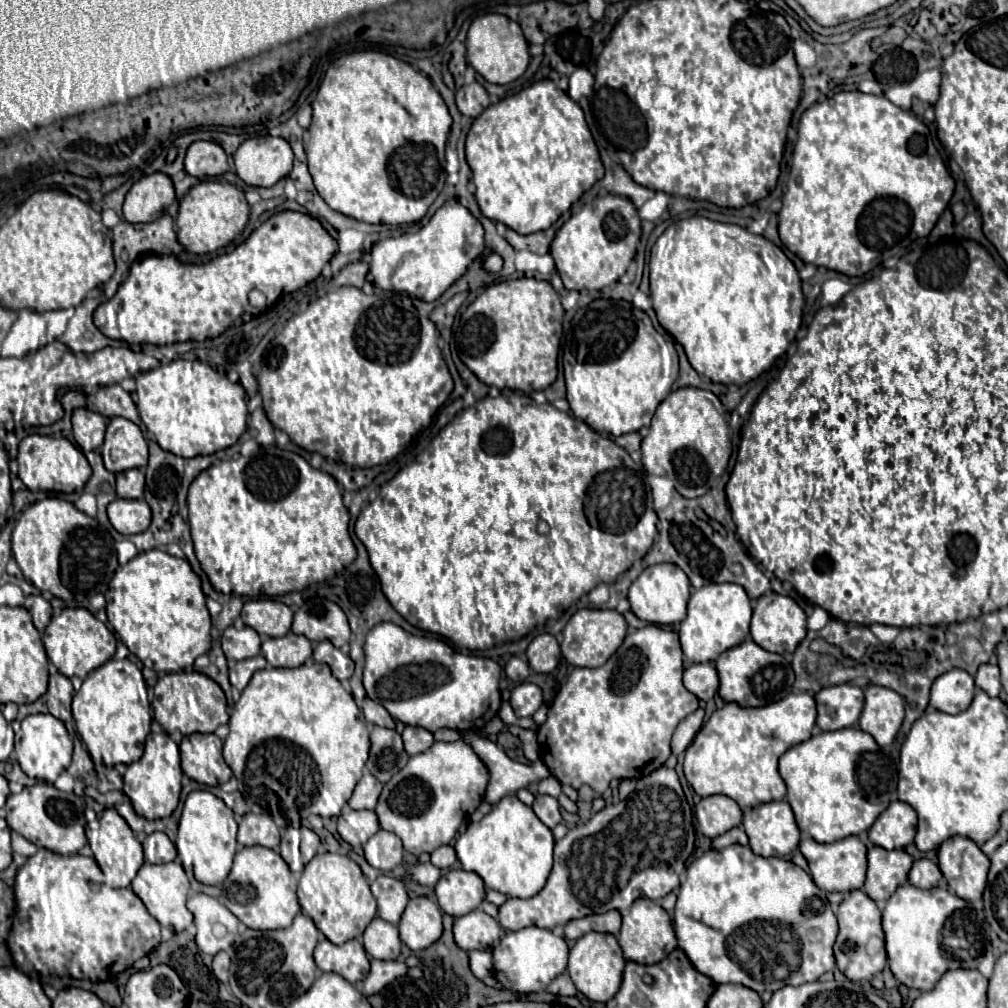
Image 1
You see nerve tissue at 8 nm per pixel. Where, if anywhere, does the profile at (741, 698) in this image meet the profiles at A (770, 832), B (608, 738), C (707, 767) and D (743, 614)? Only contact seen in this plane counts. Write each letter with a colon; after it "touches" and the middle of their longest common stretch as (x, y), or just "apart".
A: apart
B: apart
C: touches (760, 706)
D: touches (731, 647)

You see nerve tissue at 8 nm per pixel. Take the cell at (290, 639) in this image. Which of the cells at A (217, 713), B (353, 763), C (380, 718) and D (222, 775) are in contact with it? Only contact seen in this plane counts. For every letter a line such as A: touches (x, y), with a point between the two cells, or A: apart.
A: apart
B: touches (289, 667)
C: apart
D: apart

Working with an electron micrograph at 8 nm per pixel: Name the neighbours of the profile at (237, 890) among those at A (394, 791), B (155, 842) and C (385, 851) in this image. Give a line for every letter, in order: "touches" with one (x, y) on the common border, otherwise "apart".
A: apart
B: apart
C: apart

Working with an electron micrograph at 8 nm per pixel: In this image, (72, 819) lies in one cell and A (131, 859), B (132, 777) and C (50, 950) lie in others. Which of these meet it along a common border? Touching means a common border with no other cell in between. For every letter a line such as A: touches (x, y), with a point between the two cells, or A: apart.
A: touches (86, 834)
B: apart
C: touches (59, 853)

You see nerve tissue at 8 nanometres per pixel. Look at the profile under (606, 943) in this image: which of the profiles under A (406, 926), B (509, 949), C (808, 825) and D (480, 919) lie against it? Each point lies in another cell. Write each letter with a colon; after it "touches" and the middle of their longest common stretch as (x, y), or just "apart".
A: apart
B: touches (567, 959)
C: apart
D: apart

